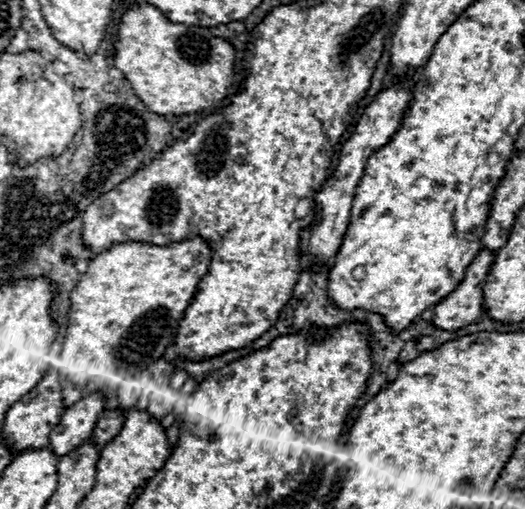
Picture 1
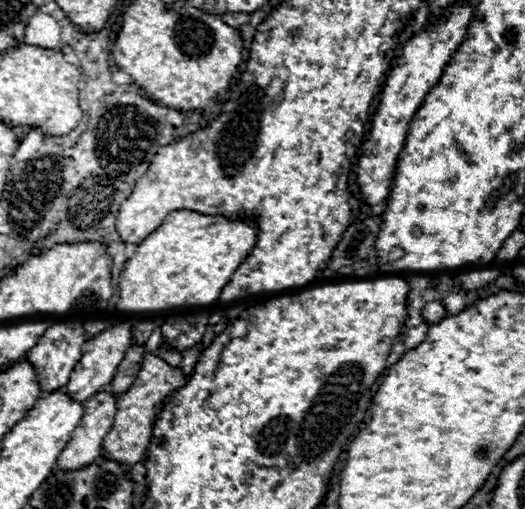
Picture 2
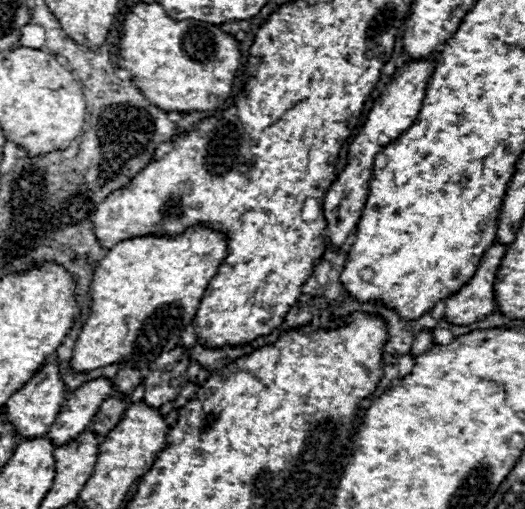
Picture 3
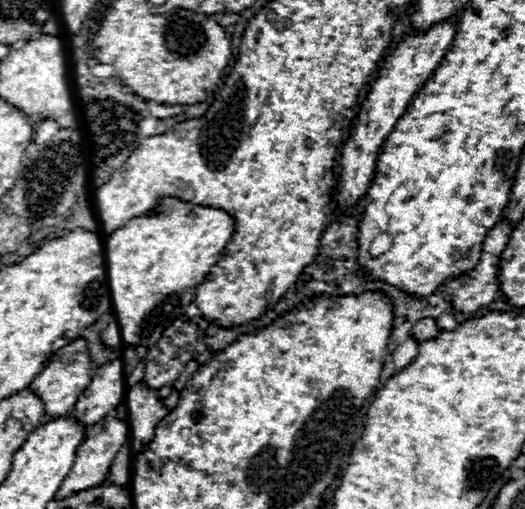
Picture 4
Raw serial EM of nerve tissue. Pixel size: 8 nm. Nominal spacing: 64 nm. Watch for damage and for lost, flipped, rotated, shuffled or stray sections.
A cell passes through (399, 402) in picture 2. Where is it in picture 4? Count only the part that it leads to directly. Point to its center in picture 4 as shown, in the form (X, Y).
(443, 431)

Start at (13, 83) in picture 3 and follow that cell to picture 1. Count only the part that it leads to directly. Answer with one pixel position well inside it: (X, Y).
(32, 110)

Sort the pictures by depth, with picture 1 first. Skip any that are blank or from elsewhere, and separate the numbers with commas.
1, 3, 4, 2

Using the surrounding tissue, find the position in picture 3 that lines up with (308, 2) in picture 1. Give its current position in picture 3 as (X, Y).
(315, 4)

